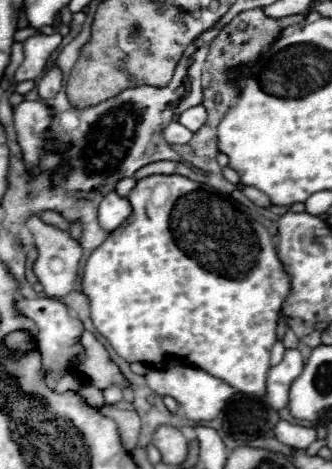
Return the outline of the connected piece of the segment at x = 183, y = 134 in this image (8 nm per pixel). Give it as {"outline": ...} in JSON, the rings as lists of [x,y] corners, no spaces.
{"outline":[[[171,122],[171,124],[163,130],[163,136],[165,136],[165,140],[167,140],[169,144],[187,144],[193,134],[191,134],[185,126],[181,126],[179,122]]]}

